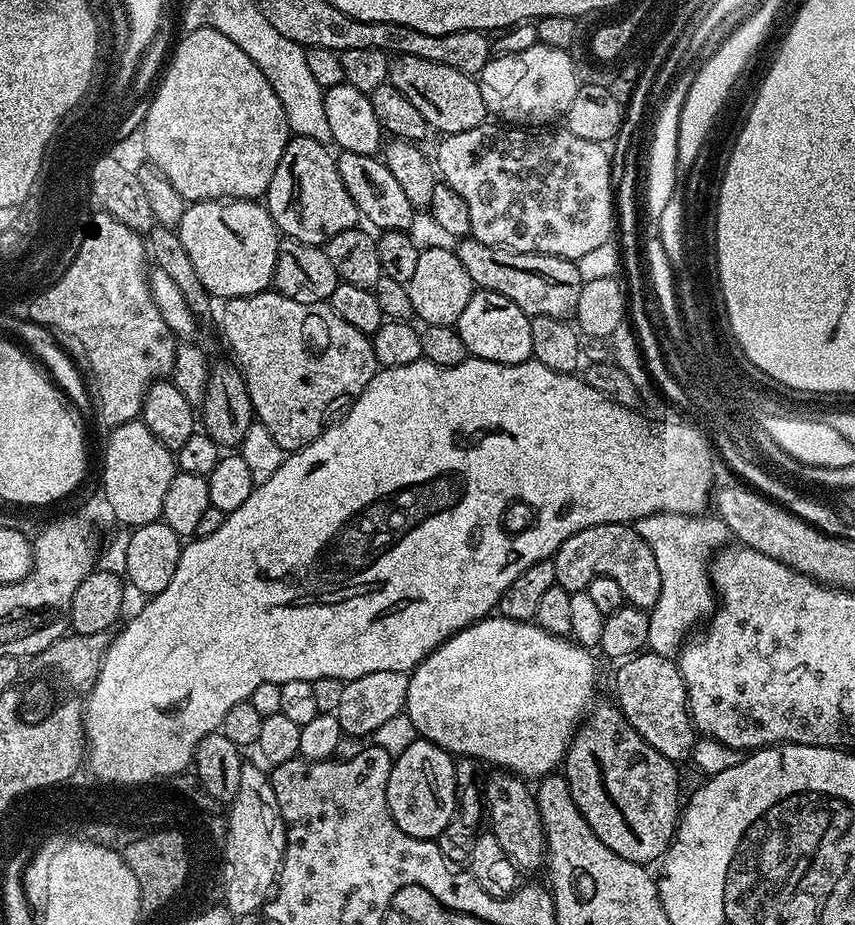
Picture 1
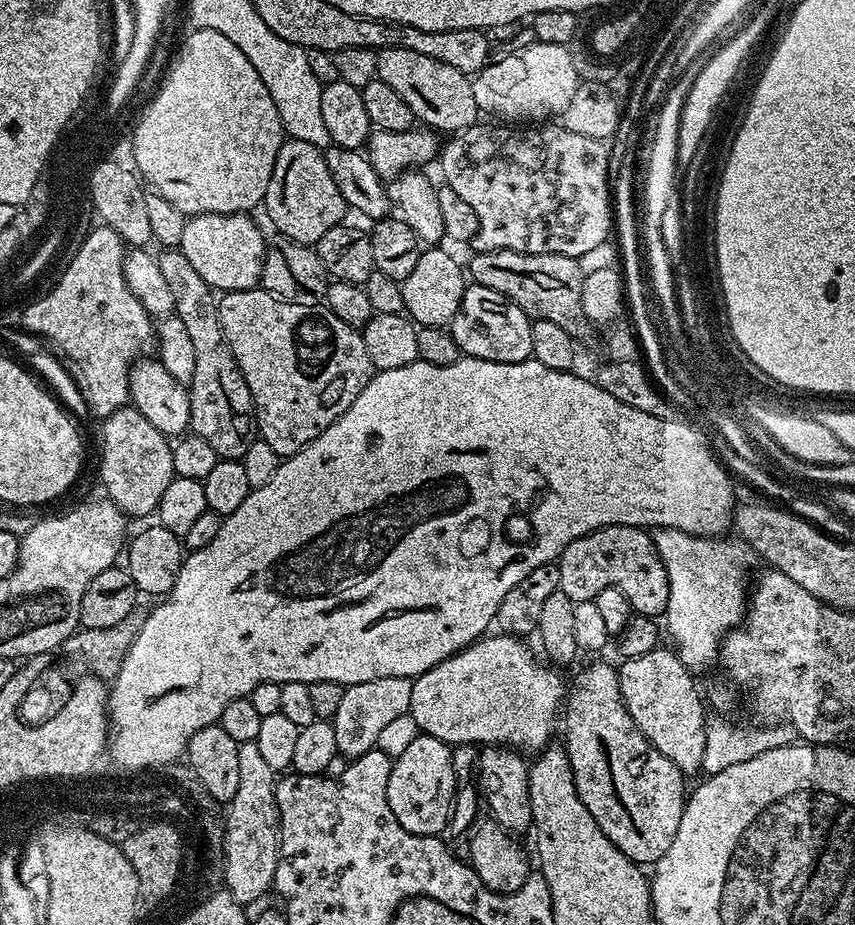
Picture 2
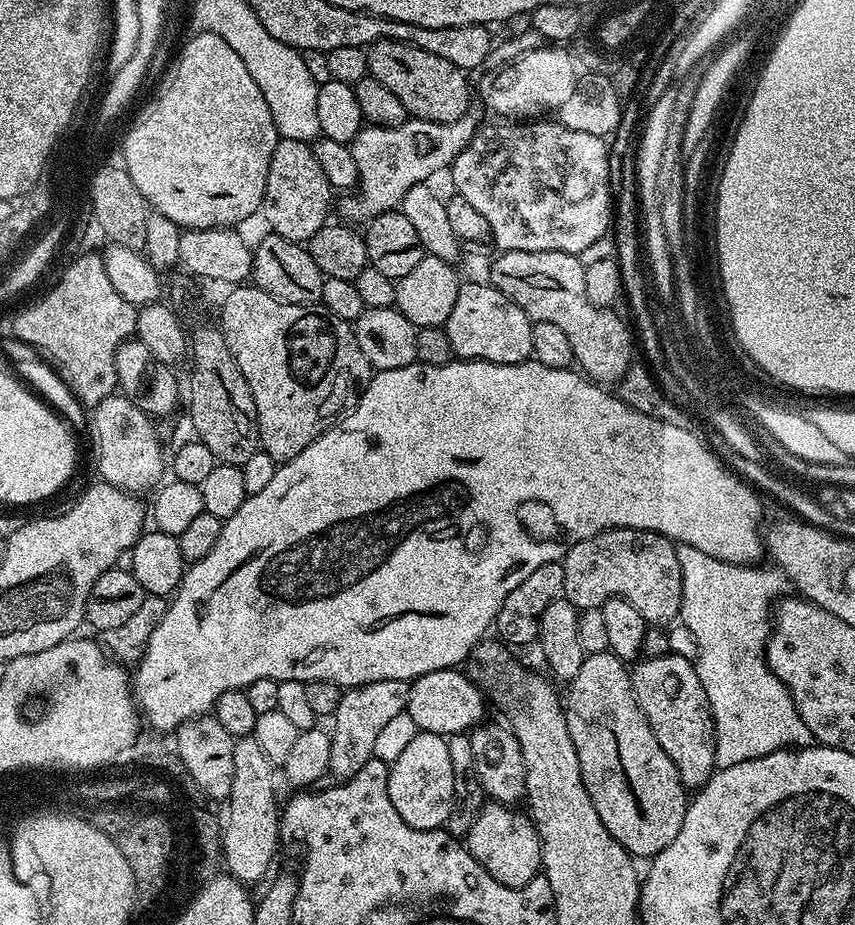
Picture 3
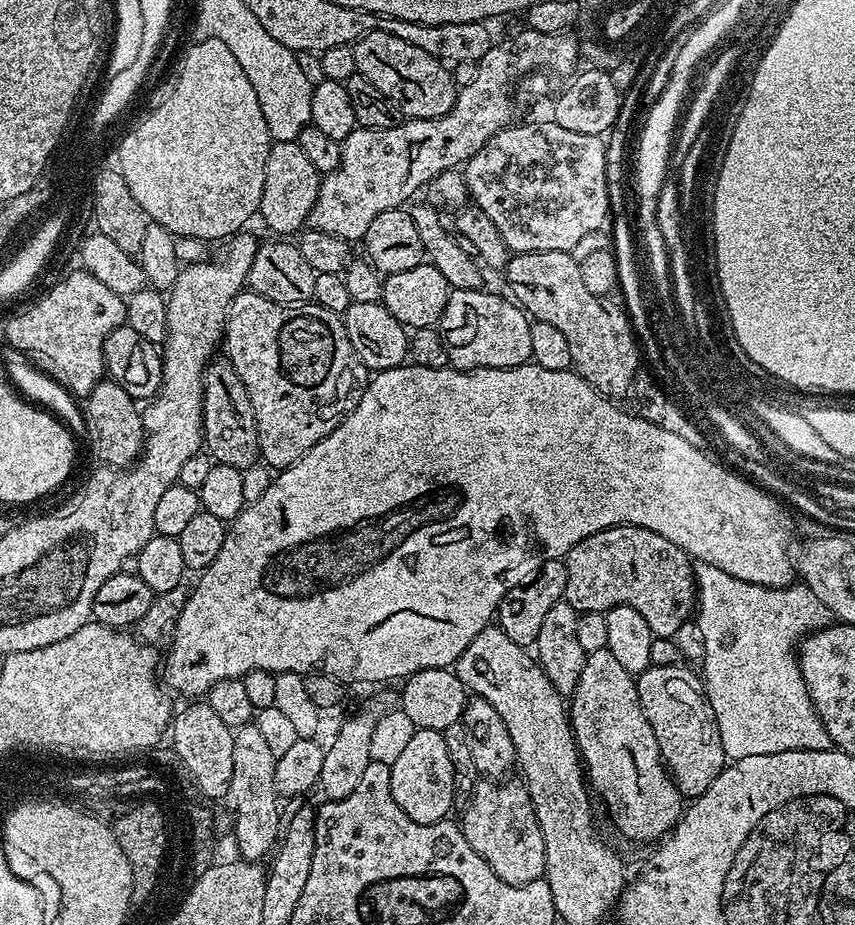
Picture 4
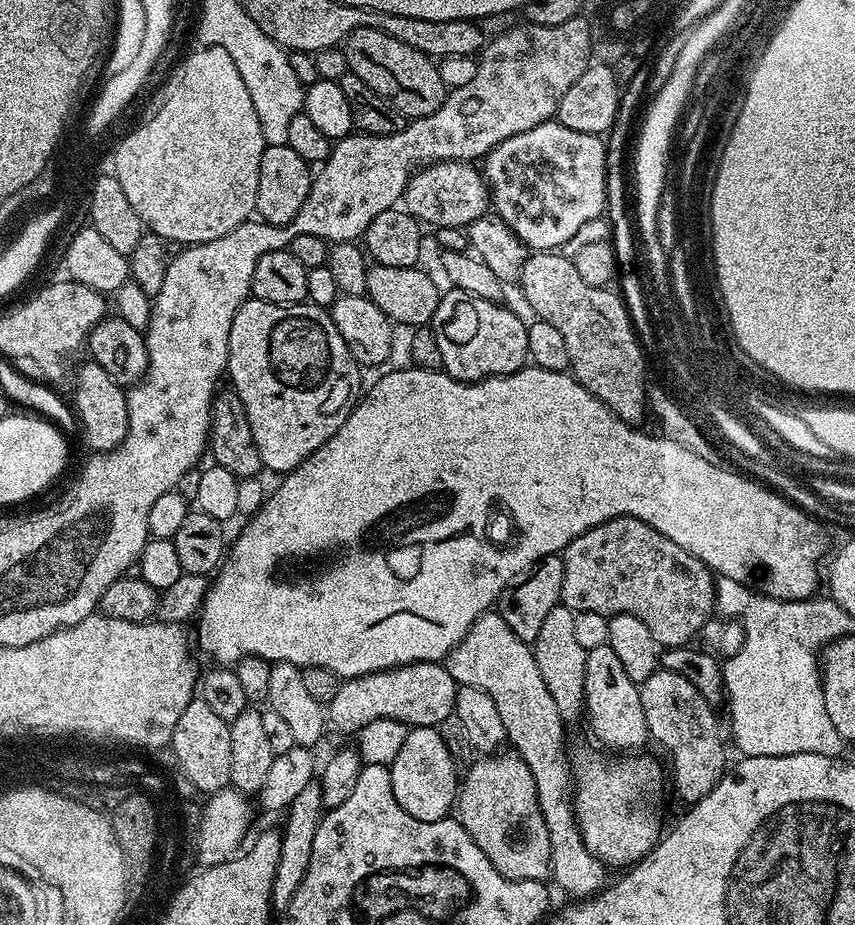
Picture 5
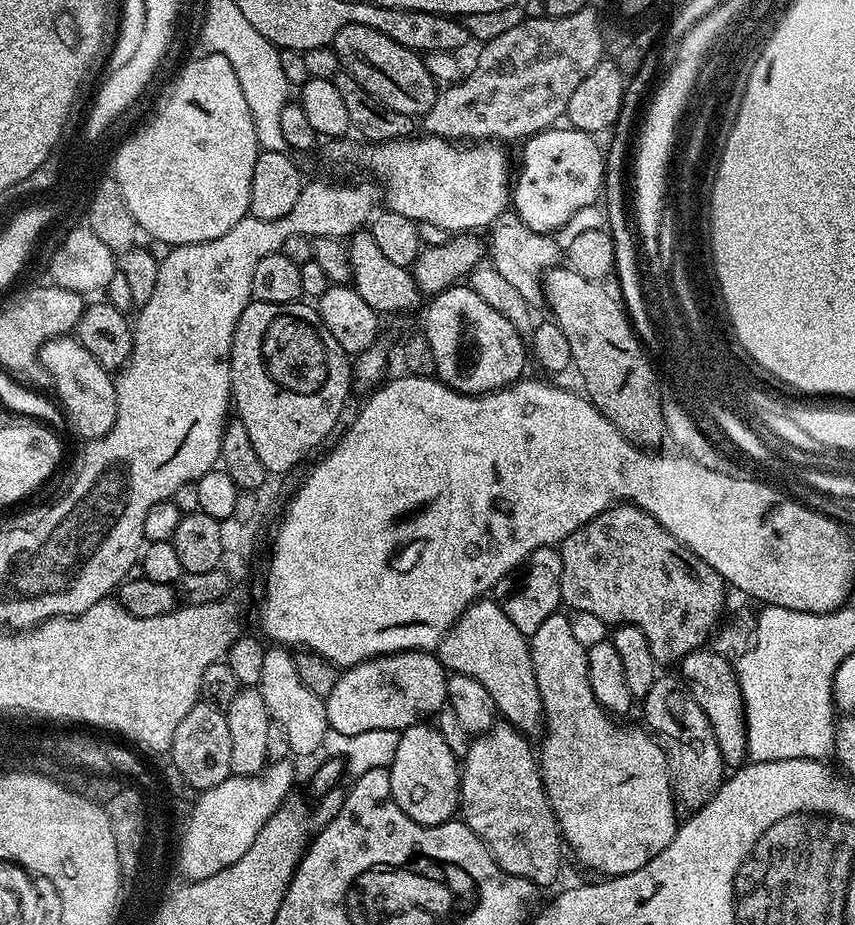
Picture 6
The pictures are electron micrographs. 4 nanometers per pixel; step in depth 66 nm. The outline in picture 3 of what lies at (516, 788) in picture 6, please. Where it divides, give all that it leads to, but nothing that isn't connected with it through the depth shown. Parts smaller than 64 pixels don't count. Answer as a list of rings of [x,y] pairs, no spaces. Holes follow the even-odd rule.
[[[488,802],[485,805],[481,812],[475,813],[474,819],[467,825],[468,853],[485,868],[490,878],[502,882],[502,886],[511,888],[526,886],[526,882],[530,882],[542,872],[540,834],[536,831],[531,815],[523,811],[516,812],[520,810],[507,804]]]

